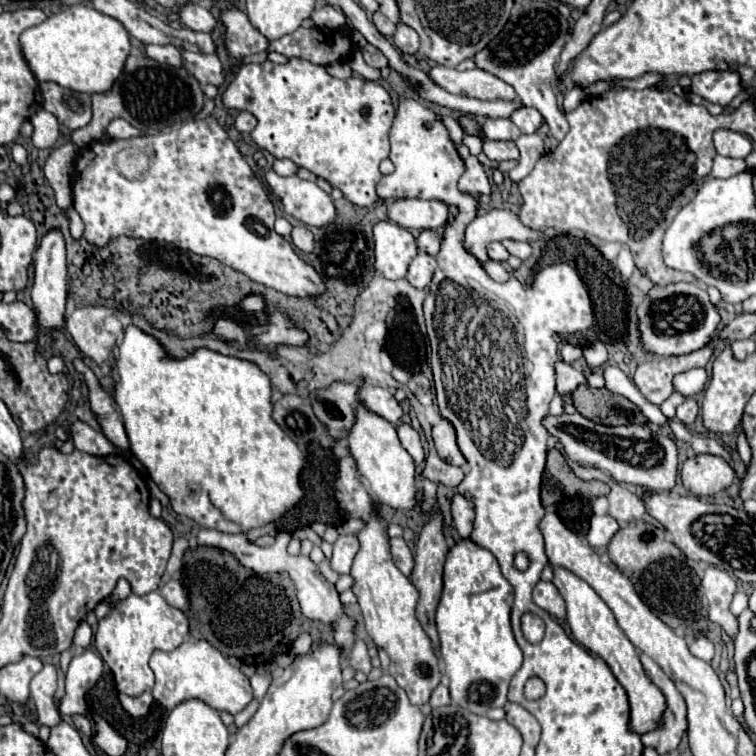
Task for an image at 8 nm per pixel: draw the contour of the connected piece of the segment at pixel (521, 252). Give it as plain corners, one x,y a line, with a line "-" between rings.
504,240
502,244
508,248
508,252
510,252
512,256
518,256
520,260
528,260
528,258
530,258
530,254
532,254
532,248
530,248
530,244
526,244
526,242

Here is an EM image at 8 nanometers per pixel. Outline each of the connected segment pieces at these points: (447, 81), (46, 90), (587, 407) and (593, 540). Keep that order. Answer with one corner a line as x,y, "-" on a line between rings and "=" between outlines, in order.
434,66
430,68
428,74
438,86
448,90
450,94
470,96
478,100
514,100
516,98
516,92
510,84
506,84
504,80
500,80
490,72
482,72
480,68
460,72
448,66
=
42,82
42,108
50,114
56,116
60,124
64,124
70,130
82,128
90,122
92,118
92,108
90,108
90,96
88,94
76,94
70,92
54,82
=
578,386
572,392
572,402
576,410
594,420
596,424
622,426
622,424
648,424
642,412
624,396
614,394
606,388
596,390
590,386
=
594,516
590,520
590,530
586,534
588,538
588,544
592,548
602,548
602,546
608,546
608,542
612,540
612,536
616,534
618,530
618,522
612,518
612,516

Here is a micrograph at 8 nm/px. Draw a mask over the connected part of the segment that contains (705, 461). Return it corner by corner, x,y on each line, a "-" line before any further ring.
700,454
688,458
682,464
680,476
684,486
694,496
712,496
716,492
730,488
736,474
724,458
712,454

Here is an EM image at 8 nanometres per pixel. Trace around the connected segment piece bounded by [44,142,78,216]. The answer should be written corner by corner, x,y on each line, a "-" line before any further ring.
68,142
56,150
52,150
50,158
46,160
44,166
44,174
50,182
50,186
54,188
54,196
56,196
56,204
66,212
68,216
68,208
72,206
72,196
70,196
70,180
72,180
72,162
76,156
76,144

